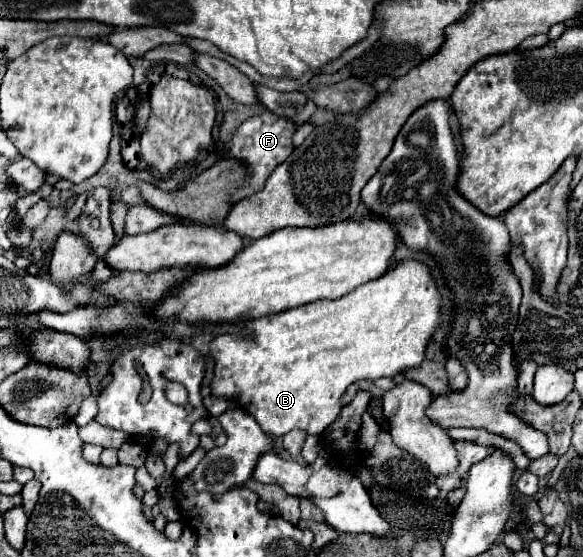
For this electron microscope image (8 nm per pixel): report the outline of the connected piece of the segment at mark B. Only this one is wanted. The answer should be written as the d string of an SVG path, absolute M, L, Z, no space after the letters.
M403 259L395 269L387 269L381 277L363 283L361 287L357 287L355 291L347 293L341 299L335 301L315 301L311 305L303 305L297 309L287 309L281 311L277 315L271 315L269 319L253 319L249 321L249 327L245 327L247 331L253 331L249 337L247 335L231 335L231 333L223 333L217 335L211 343L209 343L209 357L215 361L215 369L213 369L213 379L211 379L211 395L215 397L227 397L233 399L237 405L241 405L249 415L253 415L257 419L257 423L261 425L265 435L273 435L273 437L283 437L285 433L293 431L293 429L301 429L307 435L321 435L337 417L341 411L341 397L345 393L345 389L351 383L357 381L375 381L381 377L397 377L403 375L407 369L419 367L419 363L423 363L425 353L427 353L427 343L435 337L437 329L441 325L441 293L437 289L437 285L433 283L433 275L429 271L429 267L421 261L415 259Z

